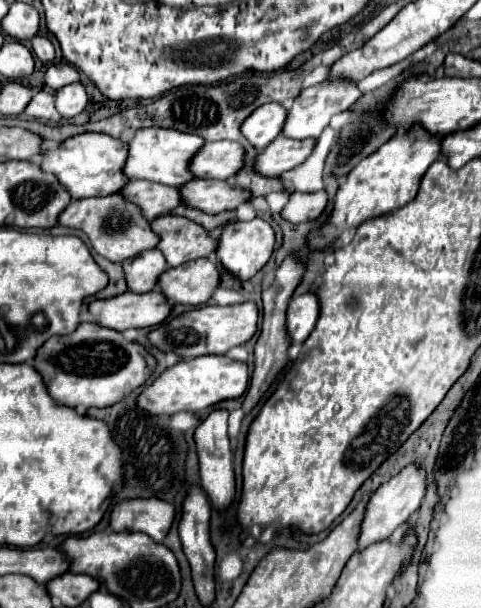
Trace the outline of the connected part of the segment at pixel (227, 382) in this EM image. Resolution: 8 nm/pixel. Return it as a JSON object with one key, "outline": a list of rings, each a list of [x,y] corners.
{"outline":[[[207,355],[195,359],[183,359],[177,365],[165,369],[151,385],[143,387],[137,395],[137,407],[151,415],[173,415],[179,411],[203,411],[223,399],[235,399],[245,393],[247,387],[247,365],[231,361],[223,355]]]}

